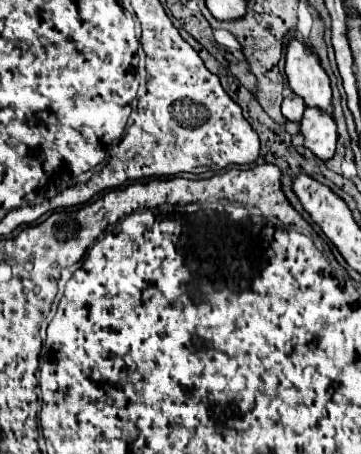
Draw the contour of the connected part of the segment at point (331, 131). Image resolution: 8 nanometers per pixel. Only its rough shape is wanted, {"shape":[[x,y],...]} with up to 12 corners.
{"shape":[[307,107],[301,119],[305,147],[319,159],[333,157],[337,121]]}

